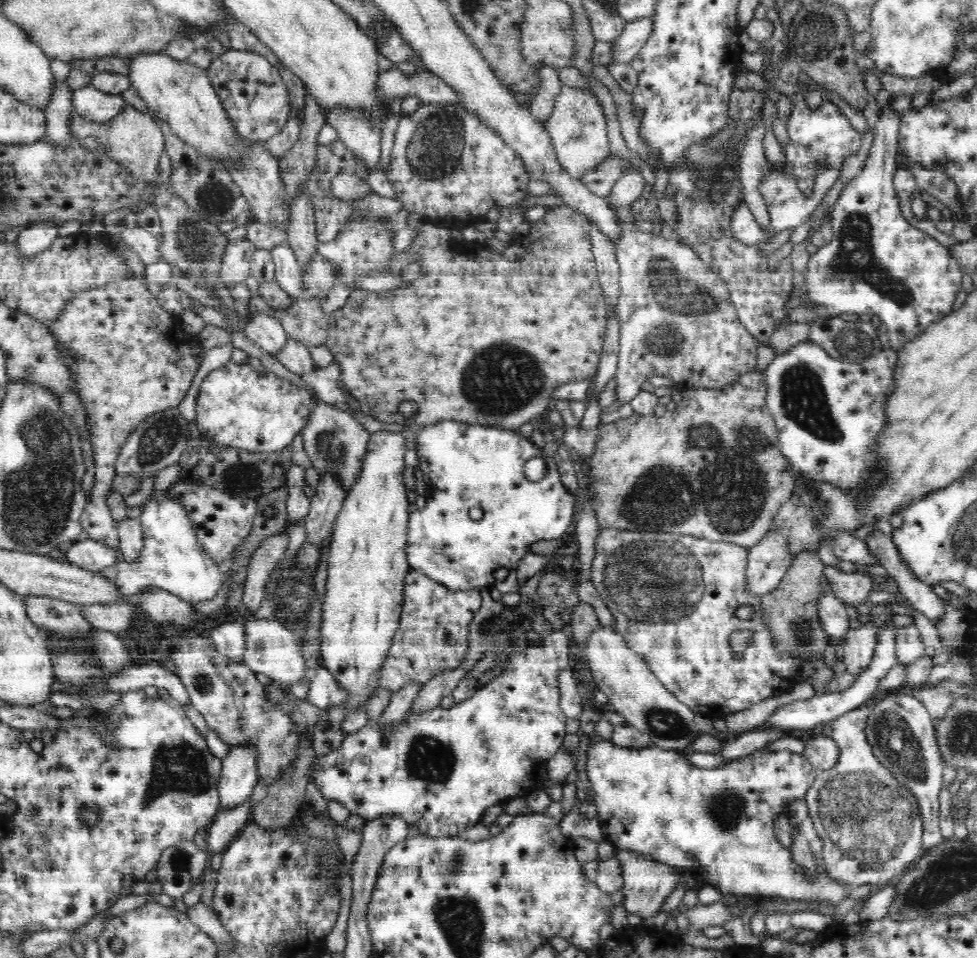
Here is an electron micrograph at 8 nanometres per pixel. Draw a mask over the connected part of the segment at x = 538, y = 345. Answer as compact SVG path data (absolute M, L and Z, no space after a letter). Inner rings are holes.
M566 204L556 206L556 218L554 216L544 216L540 222L536 222L536 228L530 231L530 238L513 237L510 246L504 250L504 254L518 254L520 258L520 272L512 272L506 276L500 274L476 274L470 276L466 274L466 280L460 280L458 286L458 274L436 274L438 282L436 290L428 294L426 288L394 288L391 290L381 290L378 292L354 290L350 298L346 300L345 306L340 310L332 312L329 317L329 330L326 339L326 346L330 348L334 362L340 365L339 381L344 384L348 393L360 404L360 412L364 415L372 416L380 422L386 424L403 424L415 426L417 429L440 422L441 420L457 420L473 425L486 425L501 429L517 430L528 420L540 416L548 408L550 400L553 400L553 392L562 384L568 382L578 382L586 380L596 374L600 363L603 342L607 327L607 310L604 291L597 277L597 266L592 252L591 243L591 222L584 214ZM404 400L412 400L418 404L418 414L414 418L401 418L398 406Z

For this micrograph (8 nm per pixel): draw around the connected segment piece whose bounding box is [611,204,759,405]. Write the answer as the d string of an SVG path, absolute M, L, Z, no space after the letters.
M614 204L615 218L621 223L621 235L615 242L619 265L619 295L617 317L620 323L619 361L615 400L628 404L642 390L642 384L652 376L662 376L678 386L704 386L720 389L736 382L742 375L757 368L758 341L739 322L738 313L726 289L726 283L697 252L680 244L676 234L670 240L640 232L634 224L634 210L630 206Z

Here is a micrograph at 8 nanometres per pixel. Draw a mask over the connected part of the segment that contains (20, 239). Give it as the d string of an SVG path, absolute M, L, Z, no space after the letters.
M53 223L30 224L24 228L17 237L15 245L22 257L32 261L40 252L45 252L52 246L52 242L58 237L58 228Z

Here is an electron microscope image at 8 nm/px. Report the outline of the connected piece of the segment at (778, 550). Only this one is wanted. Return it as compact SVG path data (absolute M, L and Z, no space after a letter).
M768 530L763 540L748 548L747 569L746 569L746 588L750 593L758 597L767 596L778 588L780 581L784 578L786 570L792 564L789 554L789 547L786 547L787 536L782 532L771 532Z

